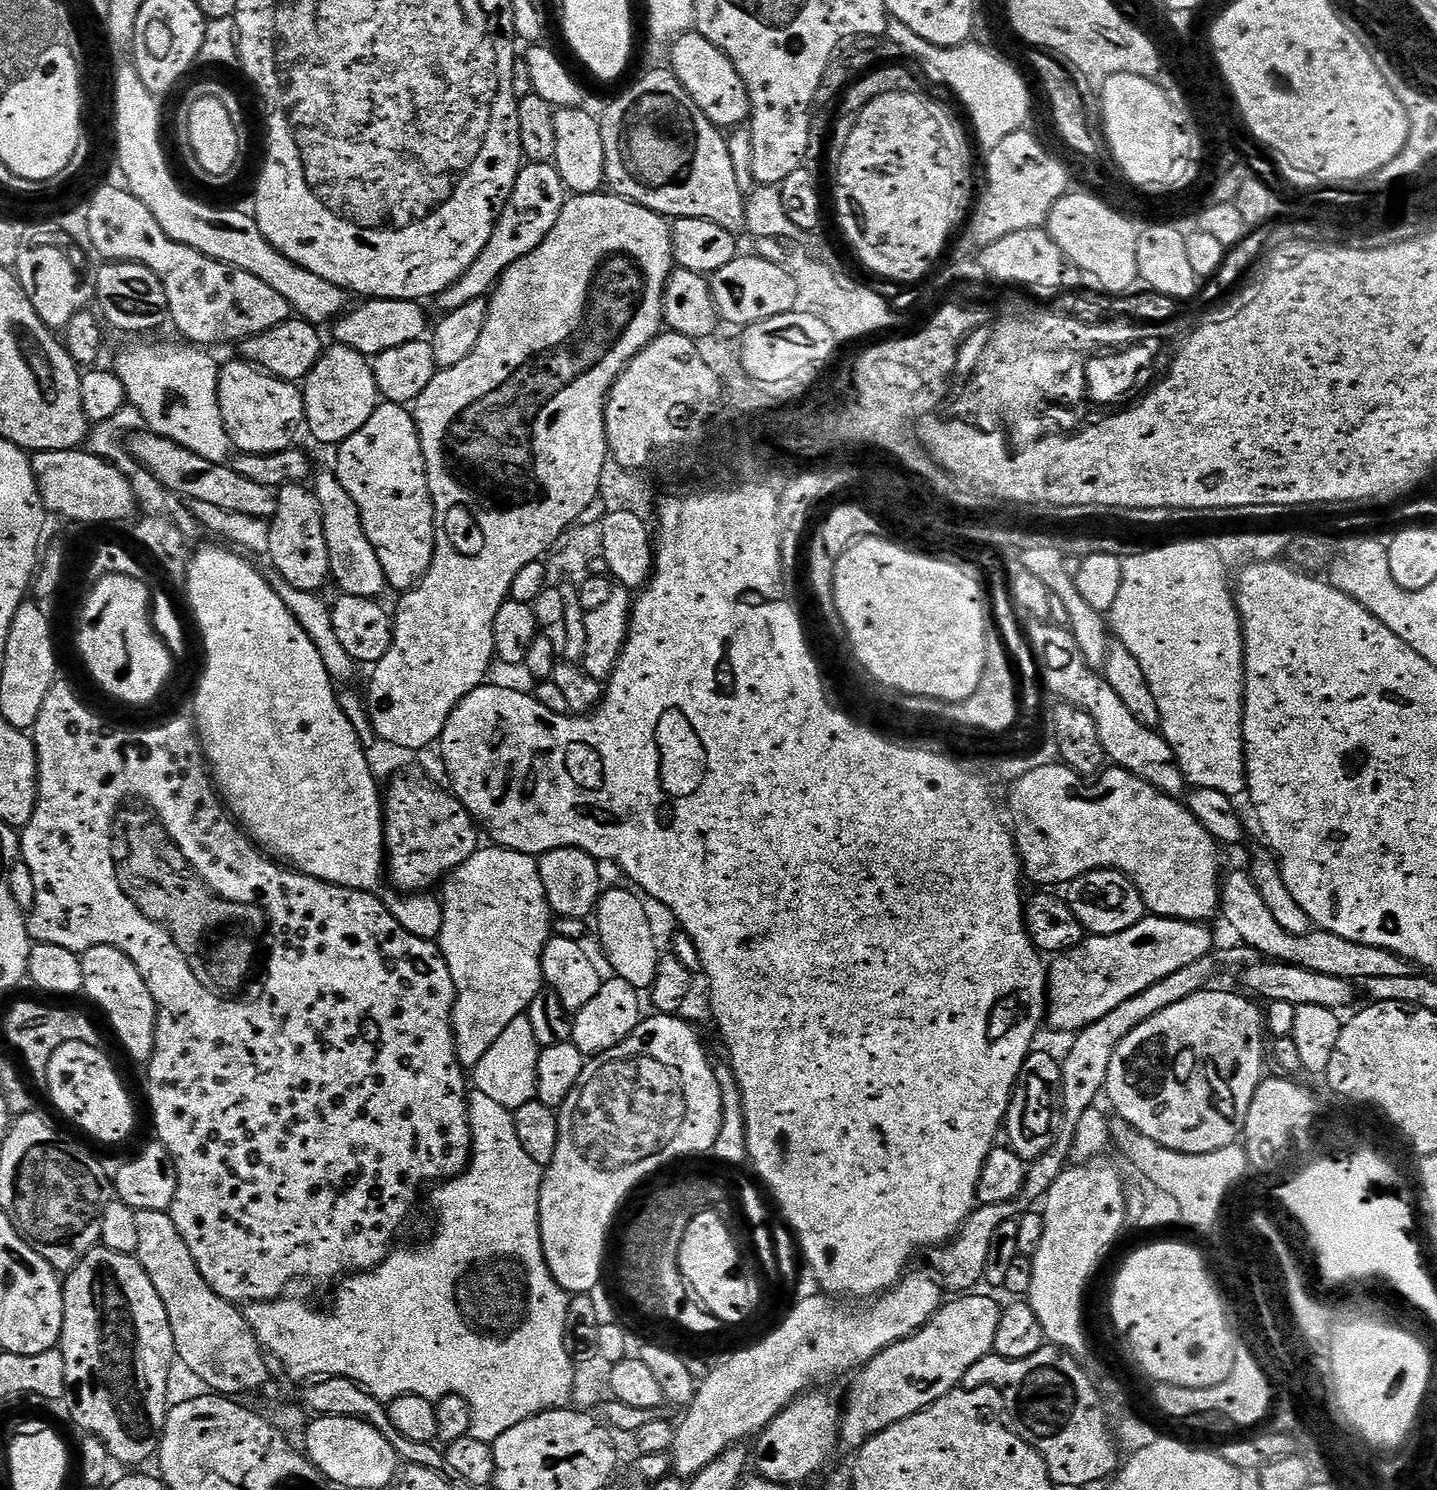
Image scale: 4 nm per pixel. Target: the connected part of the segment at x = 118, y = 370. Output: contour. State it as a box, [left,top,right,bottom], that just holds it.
[112,344,232,464]

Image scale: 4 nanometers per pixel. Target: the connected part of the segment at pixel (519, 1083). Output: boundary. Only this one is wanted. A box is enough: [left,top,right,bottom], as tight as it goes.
[470,1014,542,1110]

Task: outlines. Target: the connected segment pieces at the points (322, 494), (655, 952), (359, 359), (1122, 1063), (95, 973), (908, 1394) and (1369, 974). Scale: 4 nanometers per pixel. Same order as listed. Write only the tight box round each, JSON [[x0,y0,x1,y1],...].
[[314,471,386,600],[594,887,662,990],[302,345,380,446],[1104,989,1266,1153],[80,946,156,1062],[838,1294,1002,1450],[1220,871,1410,982]]

